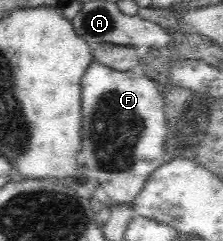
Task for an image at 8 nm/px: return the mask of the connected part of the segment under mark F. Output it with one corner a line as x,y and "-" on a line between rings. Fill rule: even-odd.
92,60
81,80
82,135
78,159
87,167
88,177
98,180
99,193
104,199
130,204
140,193
148,177
163,163
166,139
165,100
156,81
148,76
136,77
131,70
119,73

